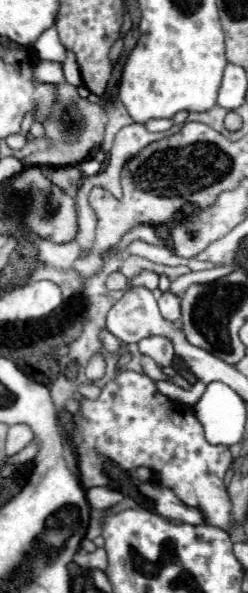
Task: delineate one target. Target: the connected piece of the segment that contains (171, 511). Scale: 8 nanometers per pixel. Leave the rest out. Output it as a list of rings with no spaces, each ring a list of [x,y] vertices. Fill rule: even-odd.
[[[136,483],[138,489],[150,497],[156,503],[156,511],[166,517],[166,519],[176,519],[188,525],[202,525],[204,517],[200,511],[196,511],[194,507],[184,505],[170,489],[164,489],[160,485],[152,485],[152,483]]]

